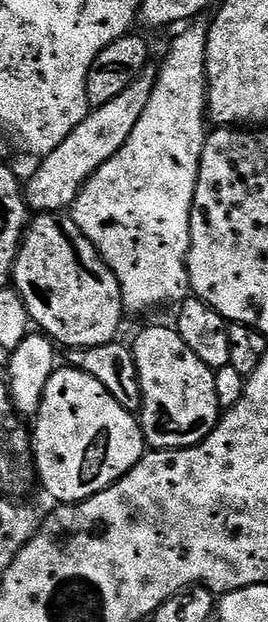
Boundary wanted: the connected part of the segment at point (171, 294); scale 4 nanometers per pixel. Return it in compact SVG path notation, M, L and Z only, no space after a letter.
M197 20L186 25L177 33L181 32L182 34L174 36L173 43L170 44L169 51L166 52L165 59L161 62L161 70L159 69L156 73L157 83L151 92L151 100L147 100L147 109L143 112L143 116L139 116L139 124L135 124L135 132L131 132L131 136L127 136L127 144L123 144L123 148L119 148L119 152L115 152L115 156L111 156L111 160L107 160L107 164L103 164L103 168L99 168L91 175L71 207L71 217L75 220L75 224L83 232L83 236L87 236L87 240L91 240L93 247L101 253L102 260L113 269L113 275L119 280L124 309L128 313L130 310L133 314L141 314L144 310L153 310L156 306L165 306L168 302L180 304L191 294L189 288L189 241L191 240L193 197L201 167L201 153L207 137L205 126L207 127L207 107L209 104L209 81L207 80L209 27L204 21Z

